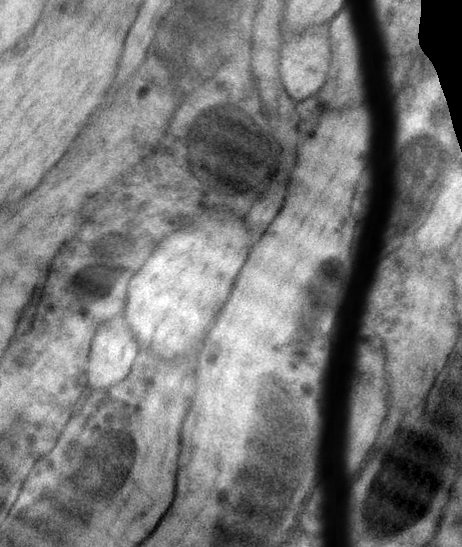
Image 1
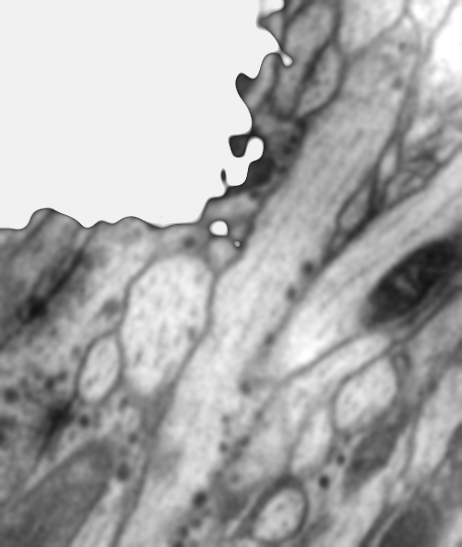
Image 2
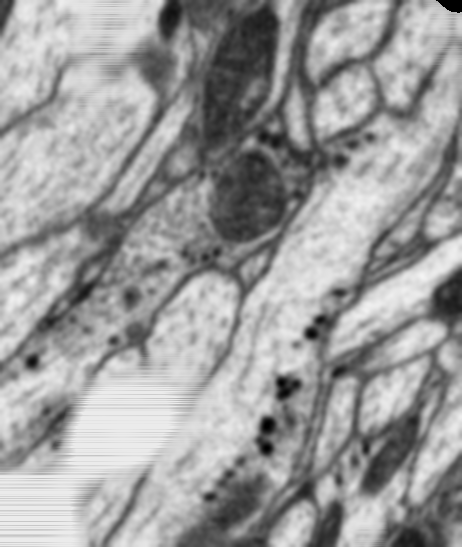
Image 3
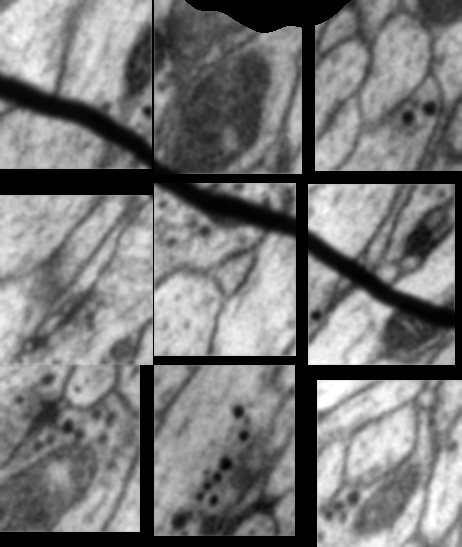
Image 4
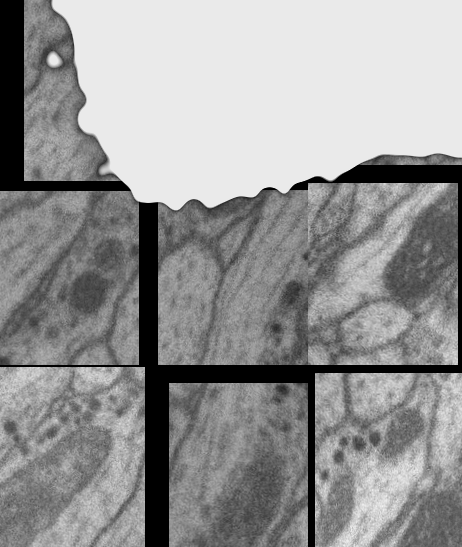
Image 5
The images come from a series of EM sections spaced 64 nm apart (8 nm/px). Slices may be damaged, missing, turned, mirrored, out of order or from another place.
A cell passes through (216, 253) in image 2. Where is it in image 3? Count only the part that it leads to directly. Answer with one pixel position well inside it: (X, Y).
(251, 269)

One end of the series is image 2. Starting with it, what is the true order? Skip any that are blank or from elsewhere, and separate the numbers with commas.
2, 4, 3, 5, 1

